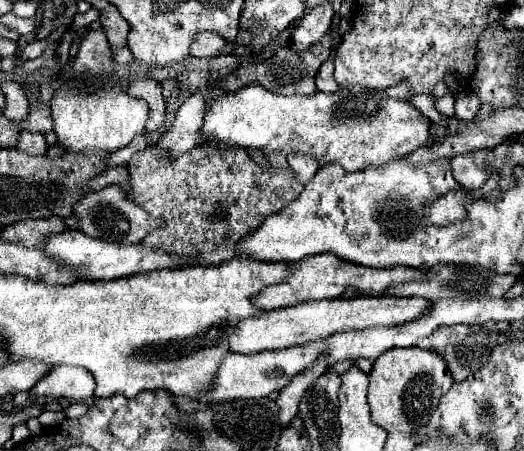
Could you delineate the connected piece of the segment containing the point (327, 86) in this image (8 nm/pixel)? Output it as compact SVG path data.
M330 56L330 58L320 66L318 76L316 76L316 86L318 86L318 90L329 93L340 88L334 78L334 56Z

